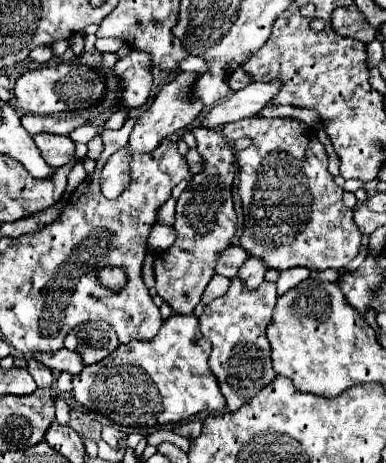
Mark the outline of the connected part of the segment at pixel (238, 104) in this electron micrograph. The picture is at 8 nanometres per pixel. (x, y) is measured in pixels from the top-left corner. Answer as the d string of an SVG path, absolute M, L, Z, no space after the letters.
M250 83L248 87L230 93L226 101L218 101L202 117L202 127L220 127L244 117L256 115L280 89L280 83Z

